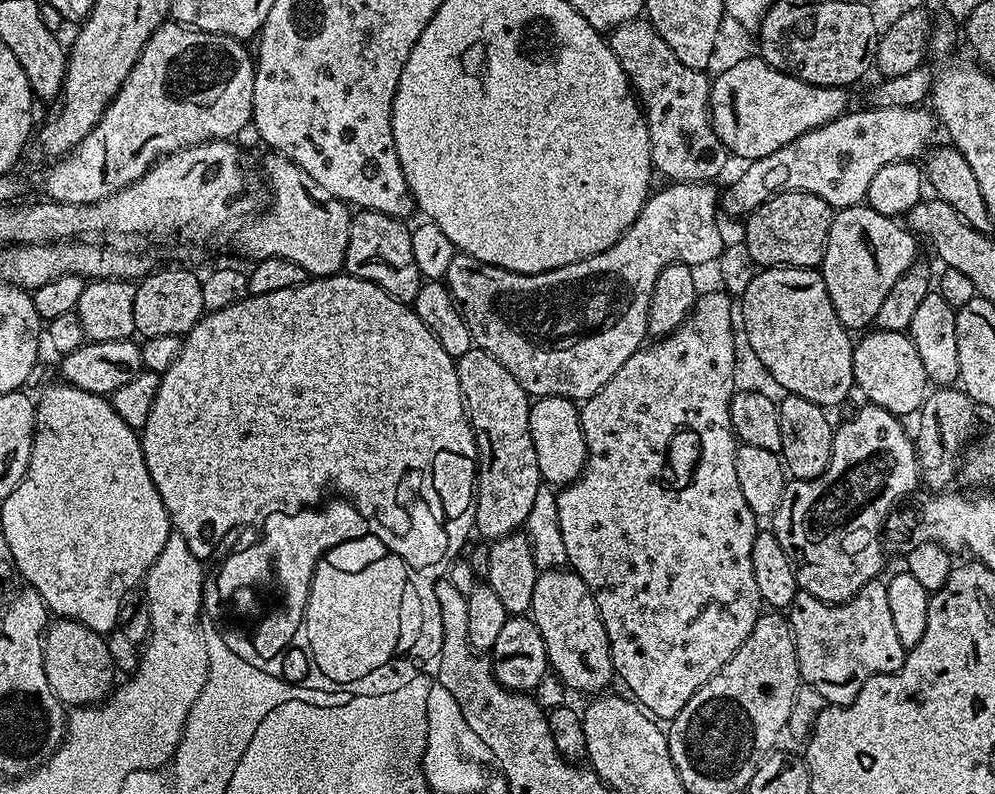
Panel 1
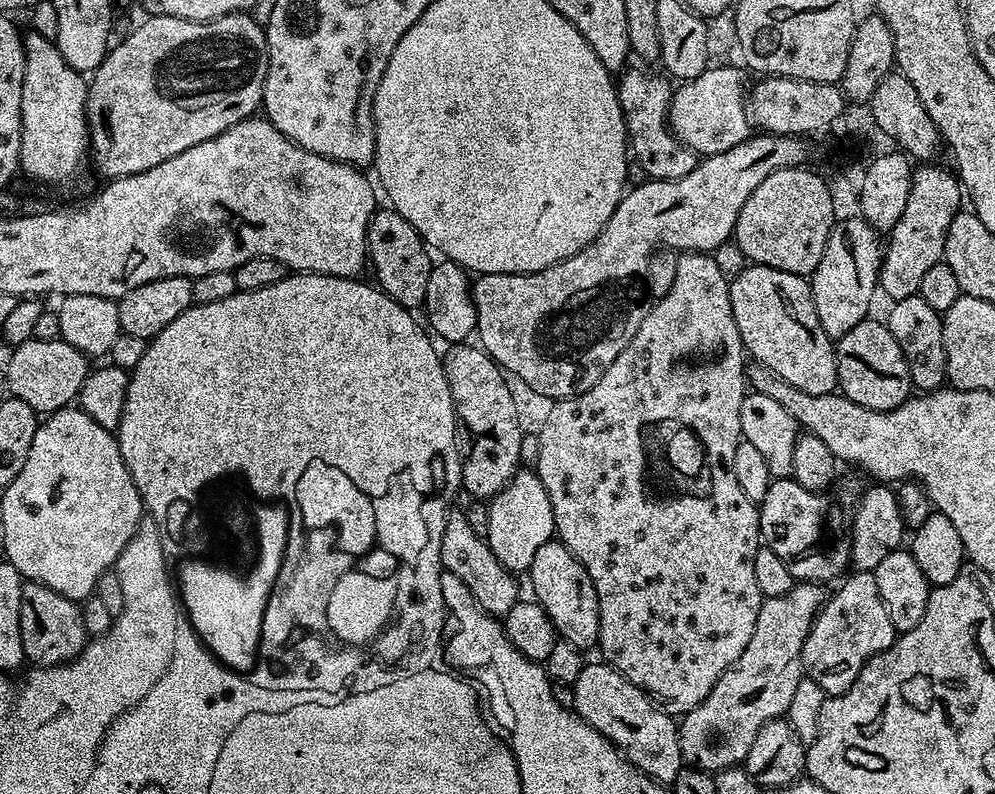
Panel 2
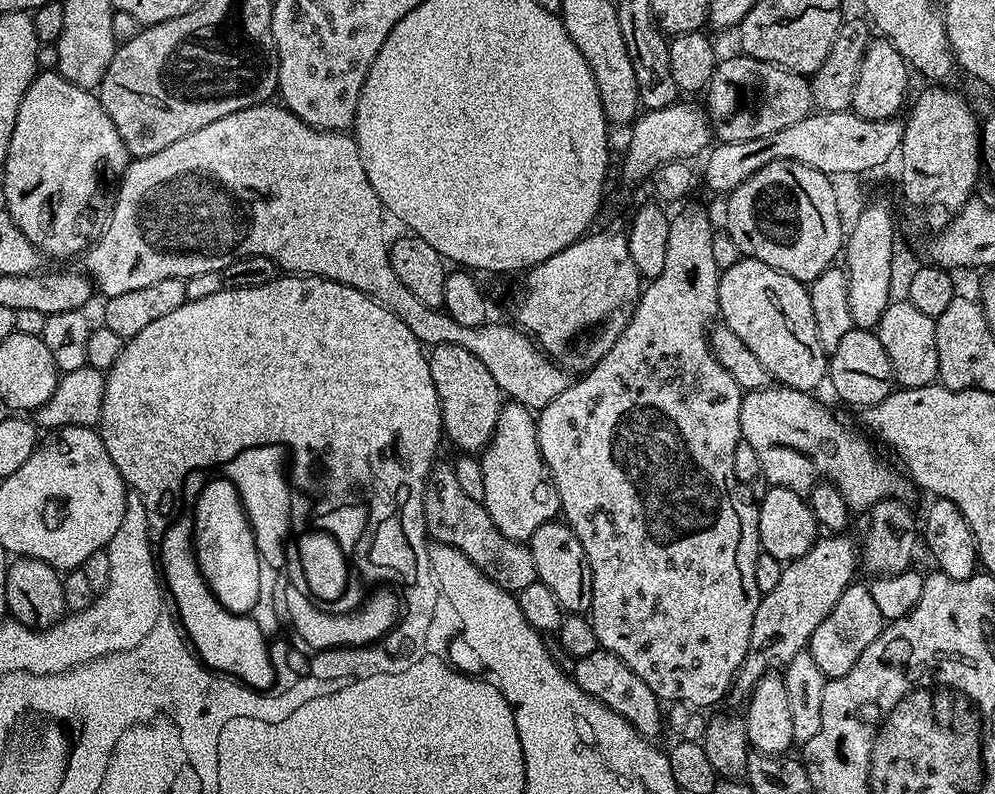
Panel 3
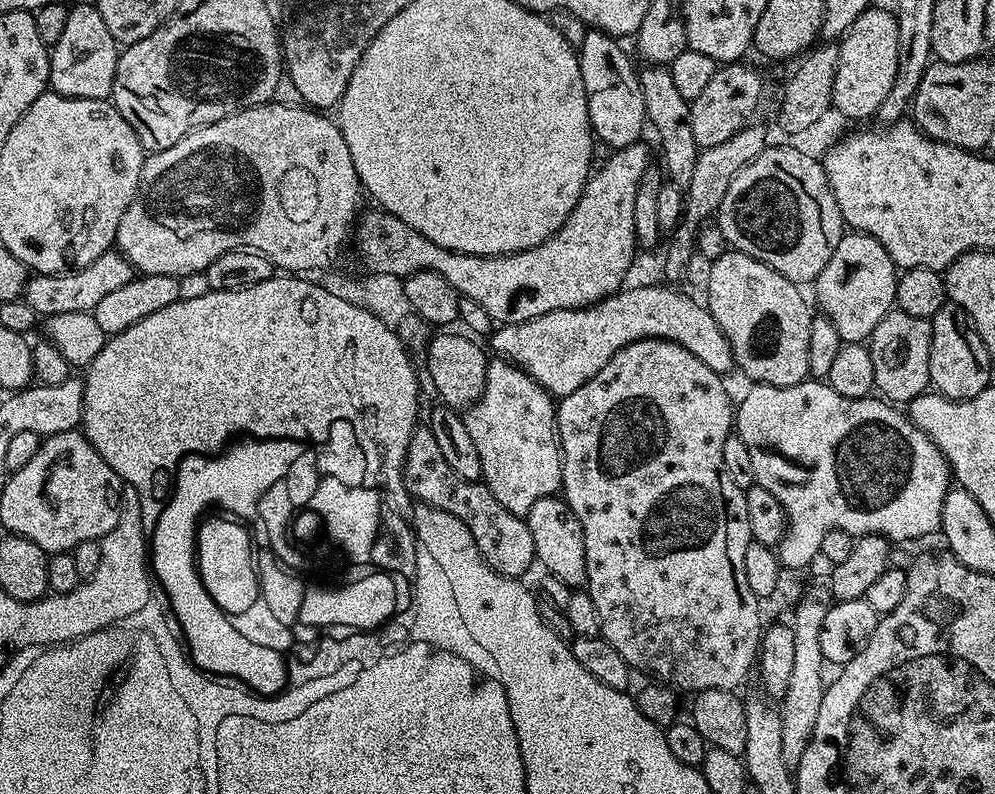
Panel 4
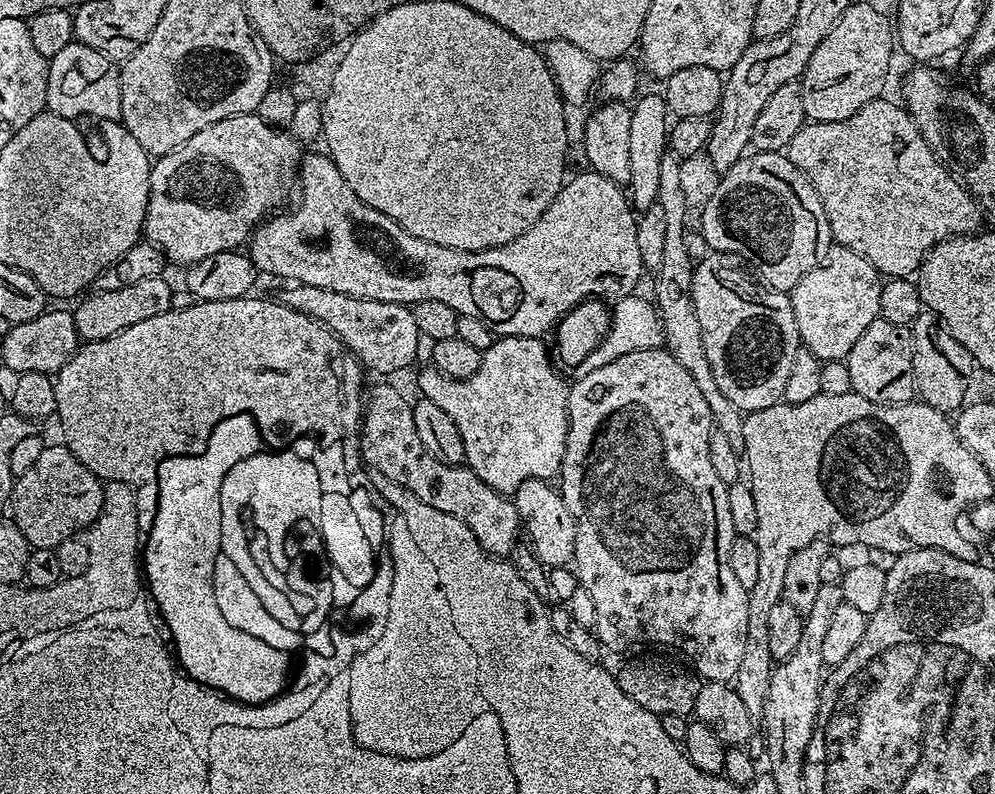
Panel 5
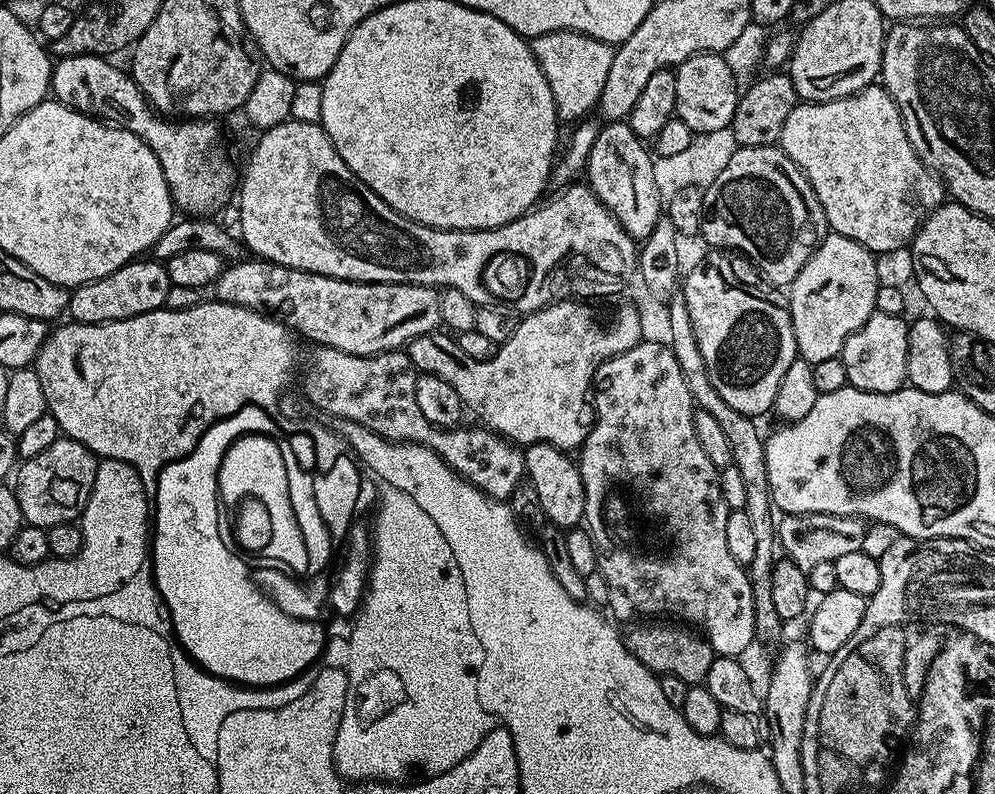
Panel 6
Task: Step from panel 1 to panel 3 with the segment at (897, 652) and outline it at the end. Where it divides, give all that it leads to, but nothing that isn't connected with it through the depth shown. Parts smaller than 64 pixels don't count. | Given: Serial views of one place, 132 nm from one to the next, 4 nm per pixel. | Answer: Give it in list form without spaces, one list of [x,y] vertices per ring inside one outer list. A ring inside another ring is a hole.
[[[853,582],[848,585],[848,589],[838,598],[838,606],[826,614],[826,618],[814,630],[814,634],[808,639],[807,652],[818,662],[818,670],[829,678],[850,674],[854,662],[862,658],[862,650],[878,638],[878,634],[883,630],[886,621],[882,614],[878,614],[878,606],[874,603],[874,594],[867,583],[859,584]]]

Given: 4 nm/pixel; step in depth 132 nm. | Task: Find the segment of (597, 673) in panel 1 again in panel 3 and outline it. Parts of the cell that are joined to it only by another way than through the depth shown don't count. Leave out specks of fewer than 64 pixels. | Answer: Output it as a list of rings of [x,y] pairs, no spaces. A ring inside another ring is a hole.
[[[554,519],[534,530],[530,547],[537,581],[545,584],[565,613],[587,613],[592,606],[592,575],[578,534],[567,522]]]

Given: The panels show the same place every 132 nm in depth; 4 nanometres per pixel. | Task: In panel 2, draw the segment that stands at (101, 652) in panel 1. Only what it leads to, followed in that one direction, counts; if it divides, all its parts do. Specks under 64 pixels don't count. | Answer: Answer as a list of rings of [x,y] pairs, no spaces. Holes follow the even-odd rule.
[[[50,586],[25,587],[21,602],[20,625],[24,635],[24,659],[38,668],[53,668],[71,662],[90,637],[80,621],[81,605],[65,596],[57,596]]]

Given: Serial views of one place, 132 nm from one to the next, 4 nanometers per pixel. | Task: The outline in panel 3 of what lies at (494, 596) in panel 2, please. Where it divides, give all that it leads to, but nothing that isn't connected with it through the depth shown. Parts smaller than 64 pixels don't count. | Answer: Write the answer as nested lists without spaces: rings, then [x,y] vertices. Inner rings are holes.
[[[451,463],[433,464],[432,473],[424,483],[424,526],[435,543],[460,550],[482,574],[486,574],[486,578],[502,585],[508,592],[520,593],[537,581],[531,547],[503,536],[483,504],[474,502],[474,498],[466,498],[462,486],[458,486]]]

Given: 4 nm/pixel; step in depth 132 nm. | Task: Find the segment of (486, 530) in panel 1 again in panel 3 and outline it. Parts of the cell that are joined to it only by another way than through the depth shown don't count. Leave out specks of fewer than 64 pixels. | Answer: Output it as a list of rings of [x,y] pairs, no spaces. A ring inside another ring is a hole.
[[[453,344],[435,345],[427,353],[428,365],[430,366],[430,378],[434,378],[434,390],[438,394],[438,402],[440,403],[440,417],[444,423],[443,435],[452,439],[452,444],[464,454],[480,454],[488,447],[492,441],[494,434],[494,426],[498,422],[498,414],[502,407],[502,393],[498,382],[494,382],[494,377],[486,370],[486,366],[482,366],[482,362],[478,362],[478,358],[474,358],[474,354],[470,354],[470,350],[466,350],[462,346],[454,346]]]

